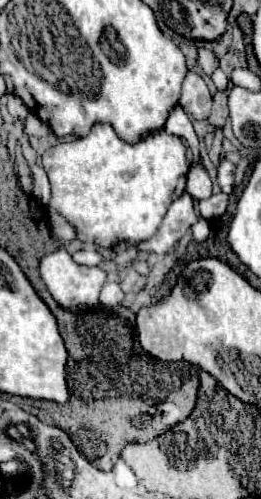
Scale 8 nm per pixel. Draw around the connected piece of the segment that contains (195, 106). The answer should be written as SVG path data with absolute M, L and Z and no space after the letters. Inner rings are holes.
M187 71L181 89L181 107L195 119L207 119L211 113L211 91L197 71Z

